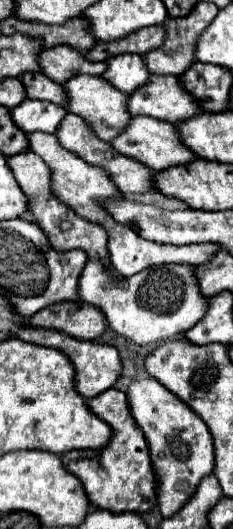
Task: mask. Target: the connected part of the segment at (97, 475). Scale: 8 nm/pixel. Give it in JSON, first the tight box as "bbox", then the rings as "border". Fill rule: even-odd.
{"bbox":[64,388,158,512],"border":[[[110,388],[102,396],[88,400],[88,406],[100,420],[110,424],[112,440],[102,450],[72,450],[70,454],[64,454],[64,466],[84,484],[84,490],[94,506],[108,512],[150,512],[156,506],[158,478],[154,474],[148,442],[130,414],[126,394]]]}

